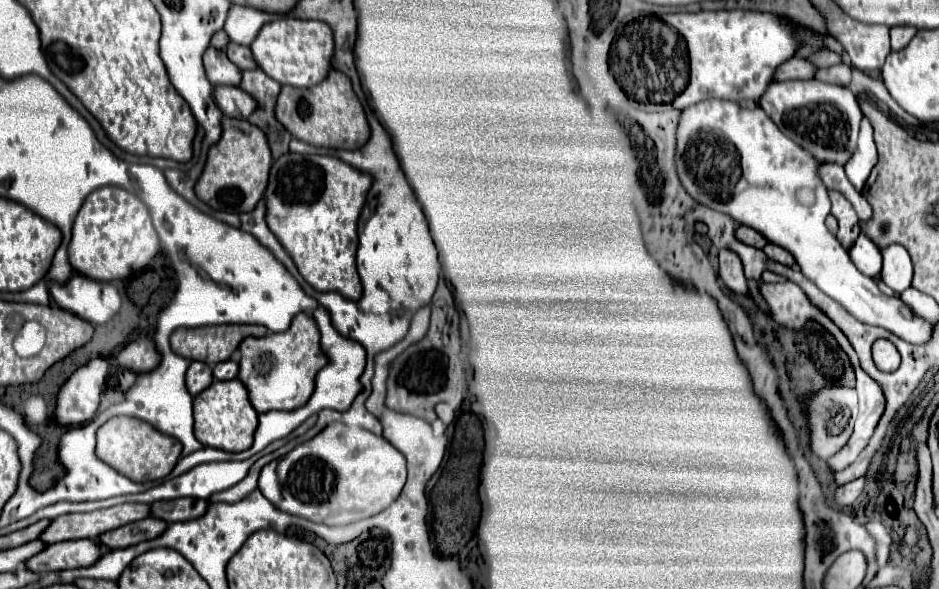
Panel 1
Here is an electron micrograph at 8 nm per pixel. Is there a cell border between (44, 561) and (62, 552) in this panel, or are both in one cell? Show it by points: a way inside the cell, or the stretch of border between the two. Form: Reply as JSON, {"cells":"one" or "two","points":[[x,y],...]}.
{"cells":"one","points":[[52,552]]}

